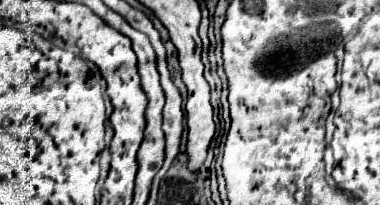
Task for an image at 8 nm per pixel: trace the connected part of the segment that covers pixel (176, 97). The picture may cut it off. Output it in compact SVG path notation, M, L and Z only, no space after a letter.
M158 70L160 72L160 86L164 90L164 96L166 96L166 104L164 104L164 122L162 122L162 130L166 134L166 158L164 158L164 166L162 170L158 172L158 180L164 176L164 172L170 168L172 160L176 158L178 154L178 148L180 148L180 136L182 136L182 108L180 108L180 92L178 88L174 86L172 78L170 78L170 72L168 70Z

